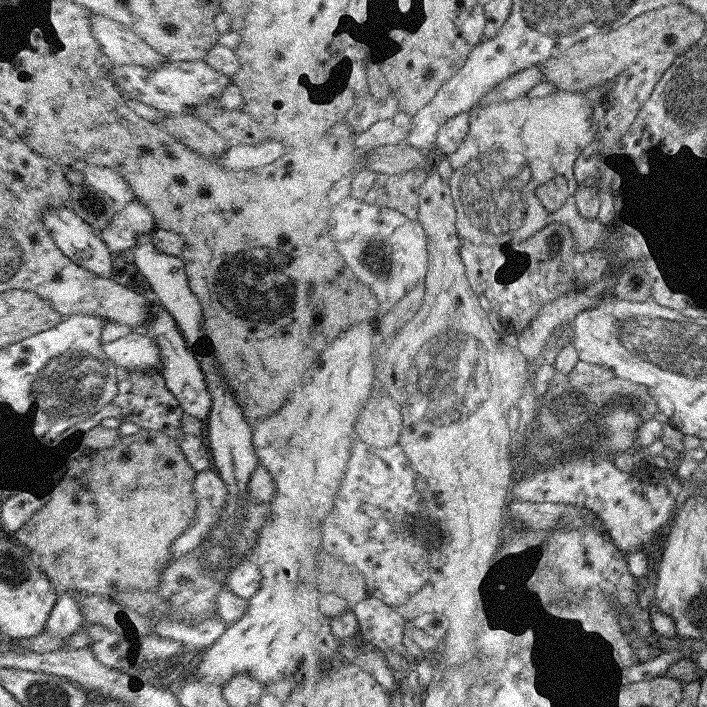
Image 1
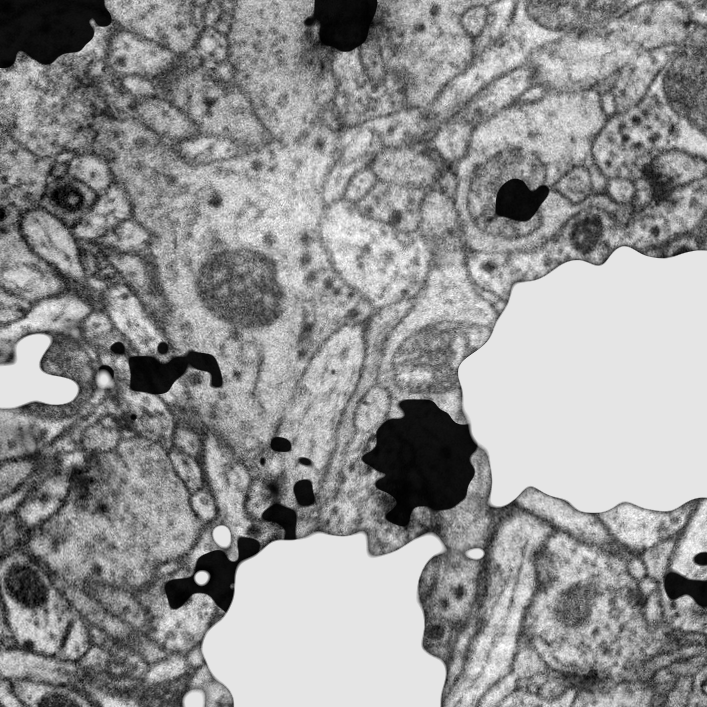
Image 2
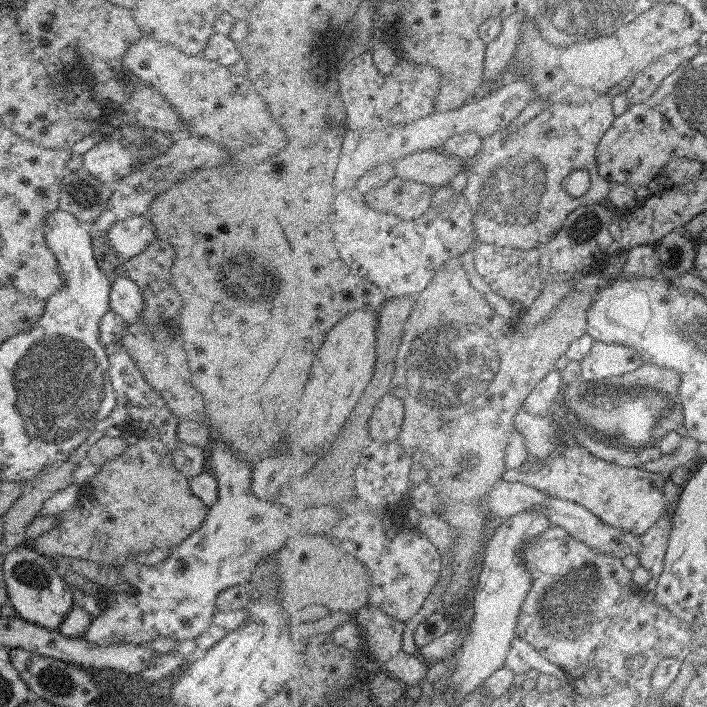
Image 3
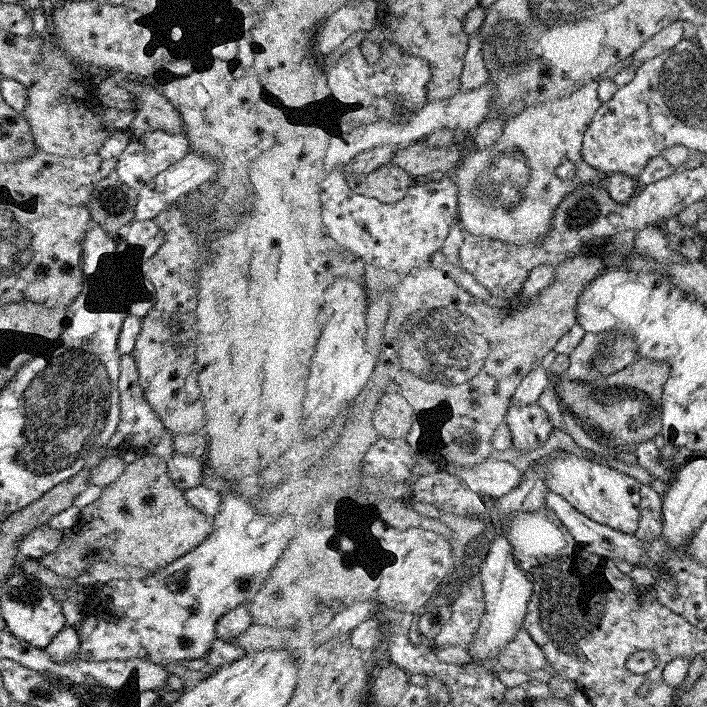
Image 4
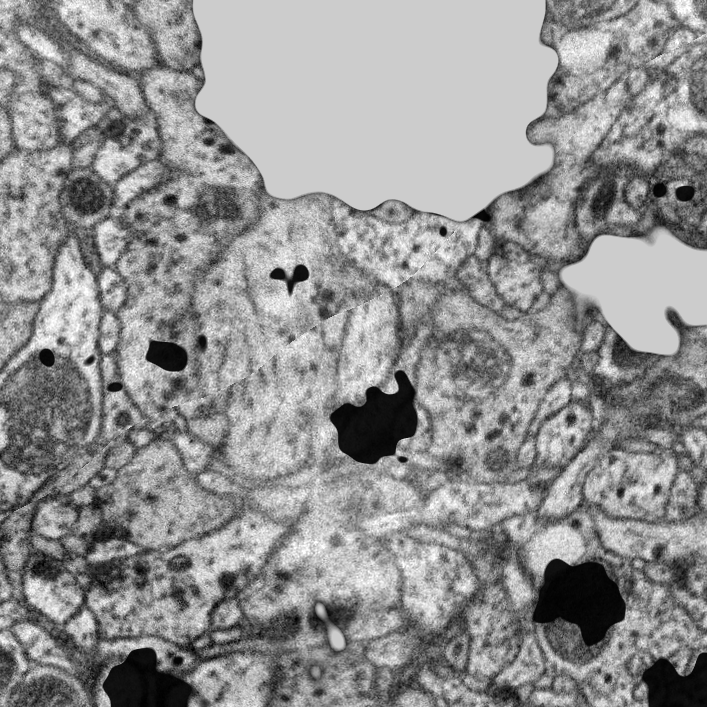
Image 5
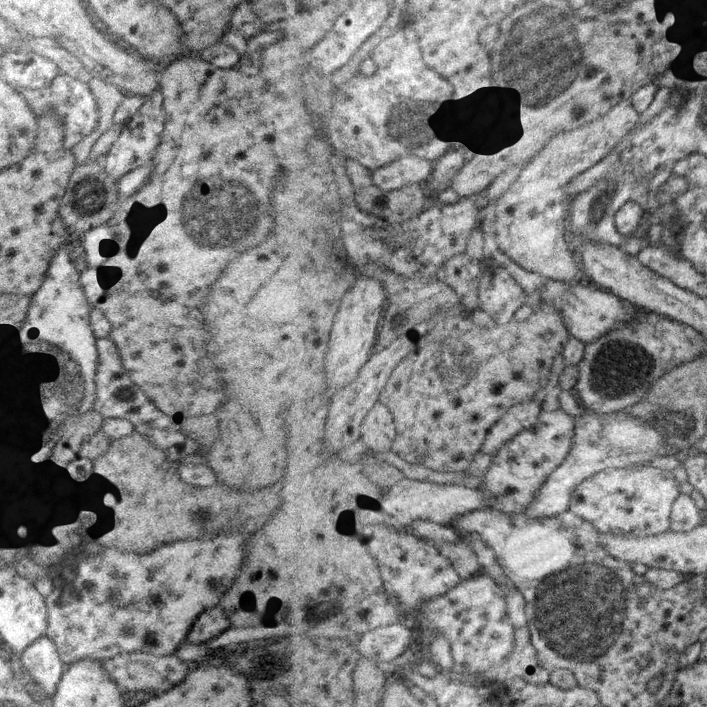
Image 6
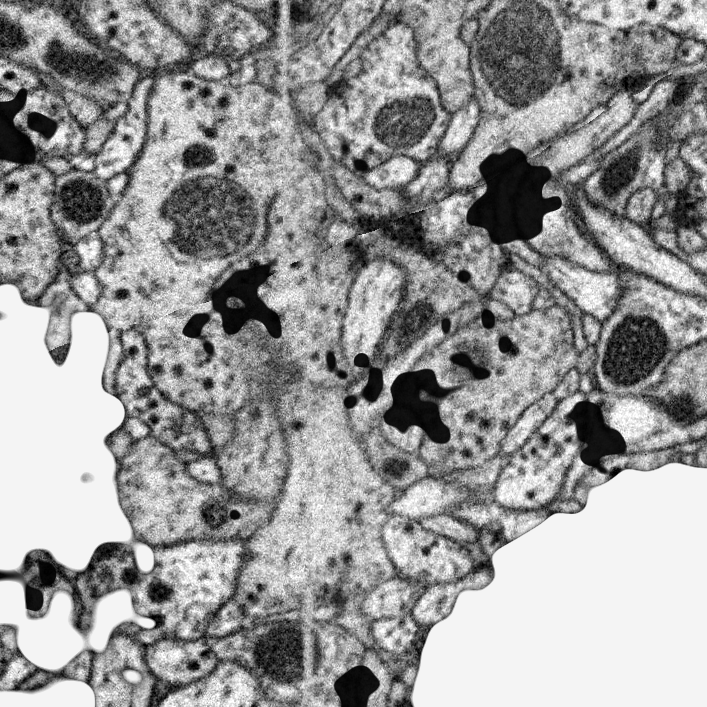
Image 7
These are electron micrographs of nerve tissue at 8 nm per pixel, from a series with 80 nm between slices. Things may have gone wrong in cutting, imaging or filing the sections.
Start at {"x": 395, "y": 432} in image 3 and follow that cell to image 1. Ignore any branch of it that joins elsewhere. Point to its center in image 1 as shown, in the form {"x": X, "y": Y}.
{"x": 381, "y": 426}

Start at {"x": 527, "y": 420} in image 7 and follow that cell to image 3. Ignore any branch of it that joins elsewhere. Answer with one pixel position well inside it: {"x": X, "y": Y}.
{"x": 540, "y": 403}

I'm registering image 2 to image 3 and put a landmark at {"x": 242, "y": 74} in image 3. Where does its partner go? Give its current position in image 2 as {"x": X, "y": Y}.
{"x": 238, "y": 72}

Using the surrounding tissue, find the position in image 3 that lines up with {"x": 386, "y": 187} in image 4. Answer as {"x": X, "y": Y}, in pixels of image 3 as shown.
{"x": 404, "y": 200}

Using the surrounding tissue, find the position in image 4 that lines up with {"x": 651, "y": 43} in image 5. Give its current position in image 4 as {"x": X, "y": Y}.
{"x": 644, "y": 35}

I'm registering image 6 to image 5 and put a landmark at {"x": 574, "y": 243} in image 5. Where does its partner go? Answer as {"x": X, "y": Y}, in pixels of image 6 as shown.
{"x": 561, "y": 262}

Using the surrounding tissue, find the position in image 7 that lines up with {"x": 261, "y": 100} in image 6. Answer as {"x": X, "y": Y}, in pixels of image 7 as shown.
{"x": 252, "y": 106}

